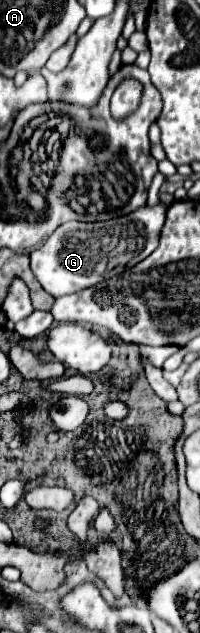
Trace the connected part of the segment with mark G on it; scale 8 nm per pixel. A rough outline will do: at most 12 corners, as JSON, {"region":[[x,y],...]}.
{"region":[[159,201],[66,222],[30,254],[52,296],[76,294],[154,252]]}

